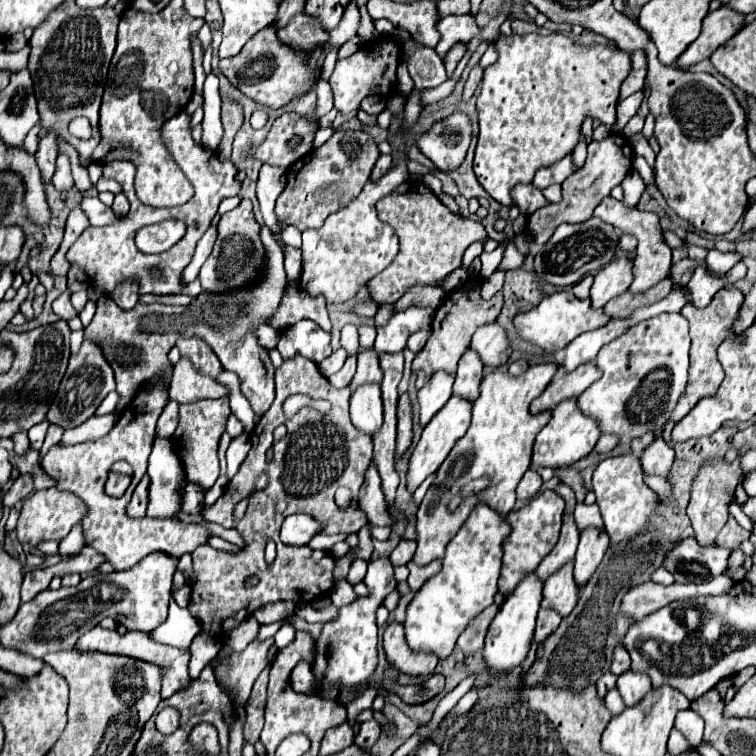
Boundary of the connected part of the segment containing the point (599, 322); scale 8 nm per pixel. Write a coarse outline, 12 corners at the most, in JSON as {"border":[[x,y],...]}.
{"border":[[570,290],[514,318],[520,338],[566,348],[610,316]]}

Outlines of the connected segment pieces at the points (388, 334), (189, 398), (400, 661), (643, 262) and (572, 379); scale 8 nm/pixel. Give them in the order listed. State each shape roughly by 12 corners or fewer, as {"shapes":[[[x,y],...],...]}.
{"shapes":[[[408,308],[376,326],[376,352],[402,352],[430,328],[432,308]],[[187,358],[174,366],[168,392],[178,404],[230,394],[202,380]],[[390,622],[384,652],[390,664],[410,676],[432,674],[438,658],[414,652],[404,626]],[[608,196],[594,216],[638,238],[636,292],[668,276],[672,250],[656,214]],[[596,362],[554,378],[530,404],[530,412],[552,410],[582,394],[600,378]]]}

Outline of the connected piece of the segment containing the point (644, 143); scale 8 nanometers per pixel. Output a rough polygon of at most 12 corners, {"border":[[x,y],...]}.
{"border":[[632,134],[630,144],[636,154],[648,160],[650,166],[654,164],[652,148],[644,134]]}

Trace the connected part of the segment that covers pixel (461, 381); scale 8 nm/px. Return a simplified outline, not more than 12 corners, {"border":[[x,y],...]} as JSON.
{"border":[[474,350],[458,362],[454,394],[476,400],[484,364]]}

